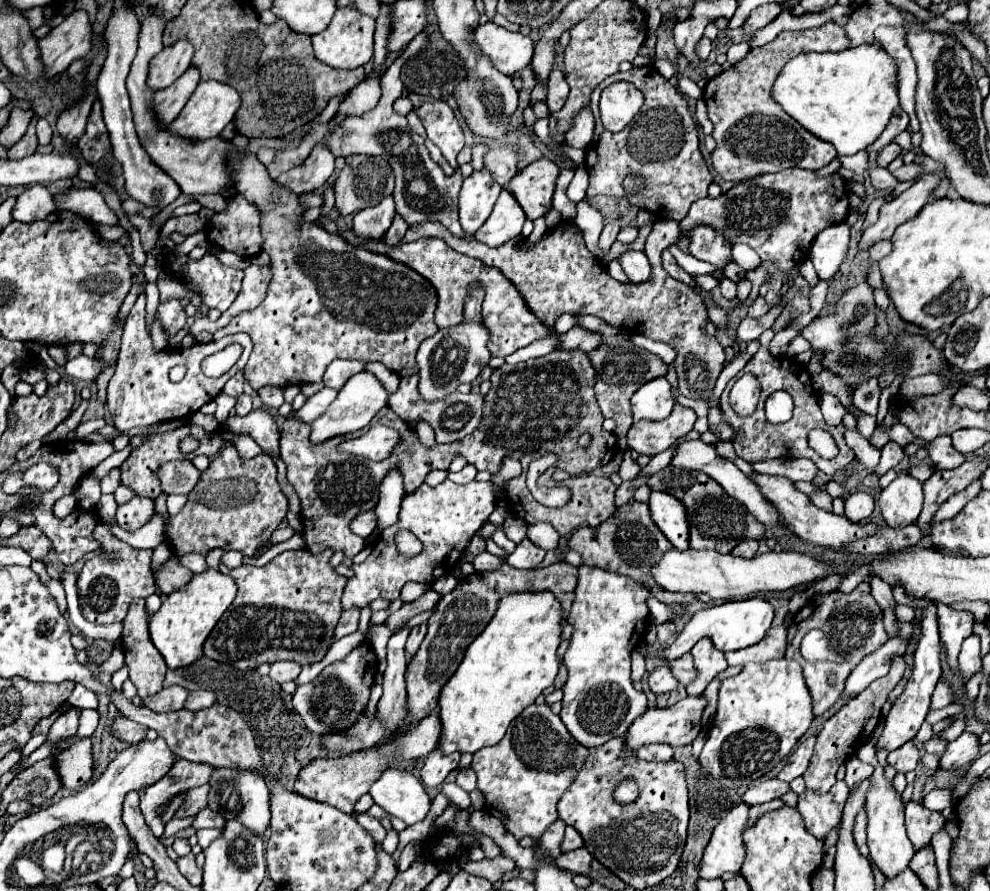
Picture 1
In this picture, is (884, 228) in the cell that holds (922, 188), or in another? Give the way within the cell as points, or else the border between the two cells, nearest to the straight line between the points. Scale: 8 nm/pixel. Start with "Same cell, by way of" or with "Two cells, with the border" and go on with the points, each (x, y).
Same cell, by way of (901, 212)

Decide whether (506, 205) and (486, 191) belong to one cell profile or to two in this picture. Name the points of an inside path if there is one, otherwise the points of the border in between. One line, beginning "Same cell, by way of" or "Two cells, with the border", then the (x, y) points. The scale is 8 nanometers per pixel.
Two cells, with the border (474, 235), (491, 216), (493, 207), (502, 190)

